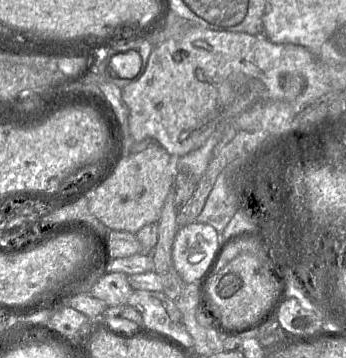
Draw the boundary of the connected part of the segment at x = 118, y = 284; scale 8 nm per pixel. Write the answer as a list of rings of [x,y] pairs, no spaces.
[[[106,272],[93,284],[90,294],[104,301],[108,306],[120,306],[128,302],[133,291],[127,274]]]

